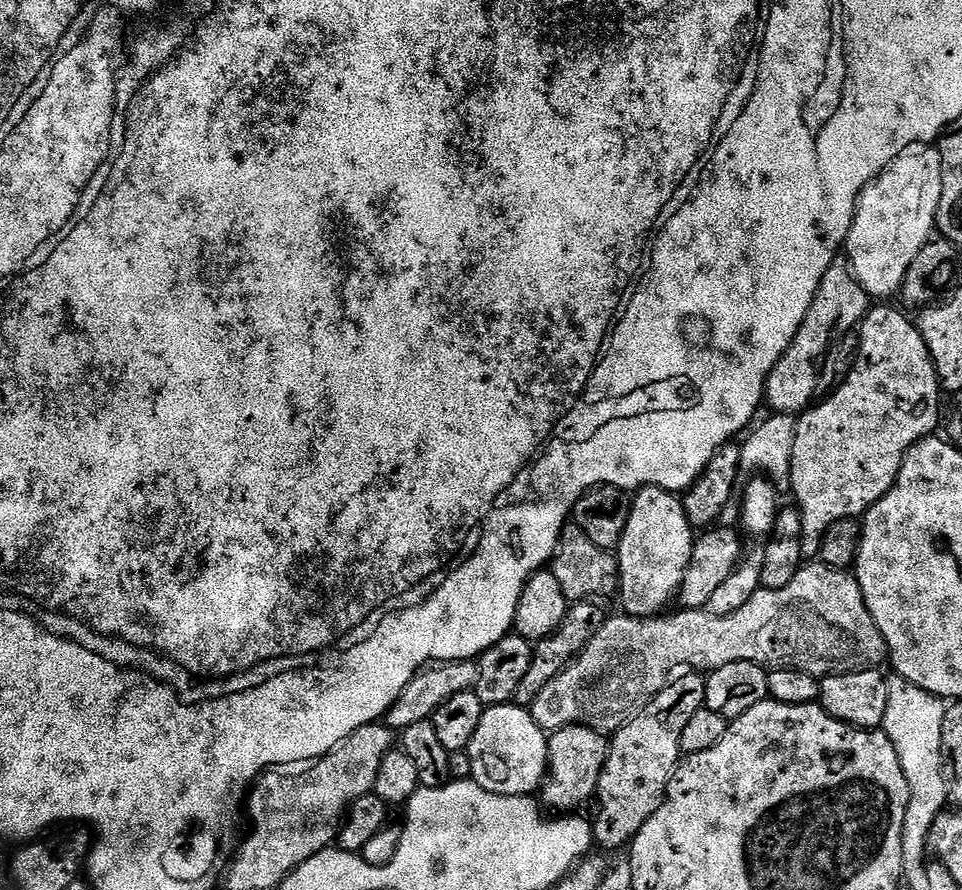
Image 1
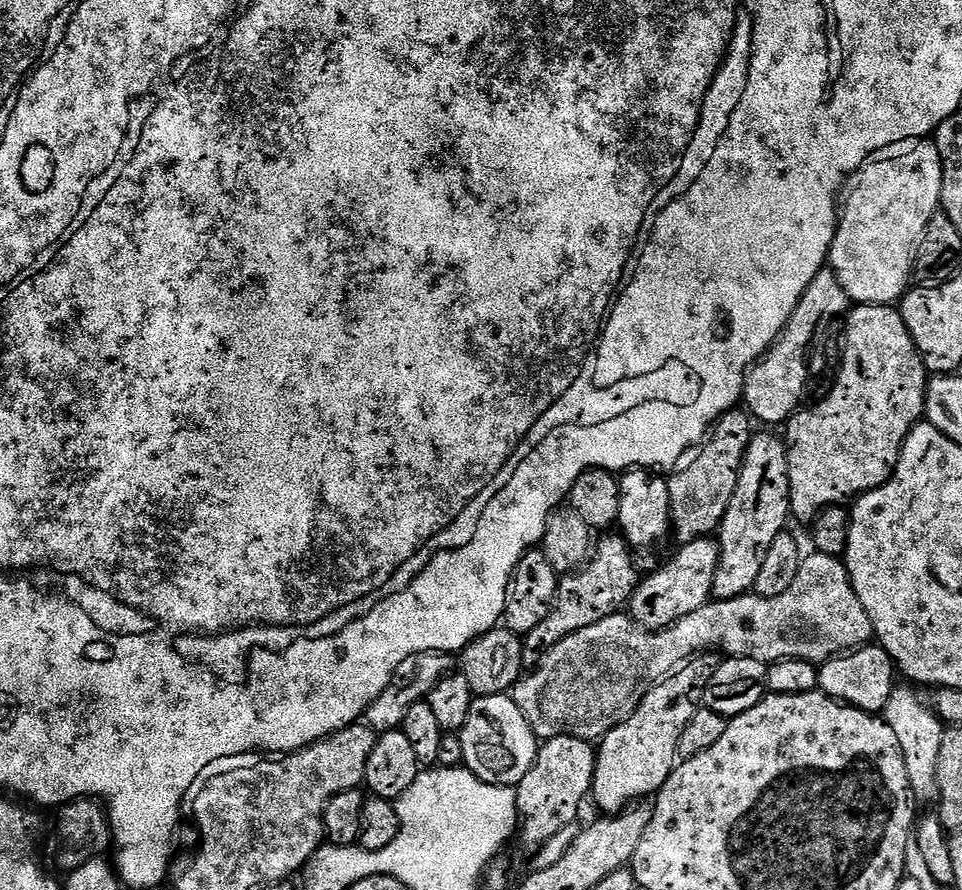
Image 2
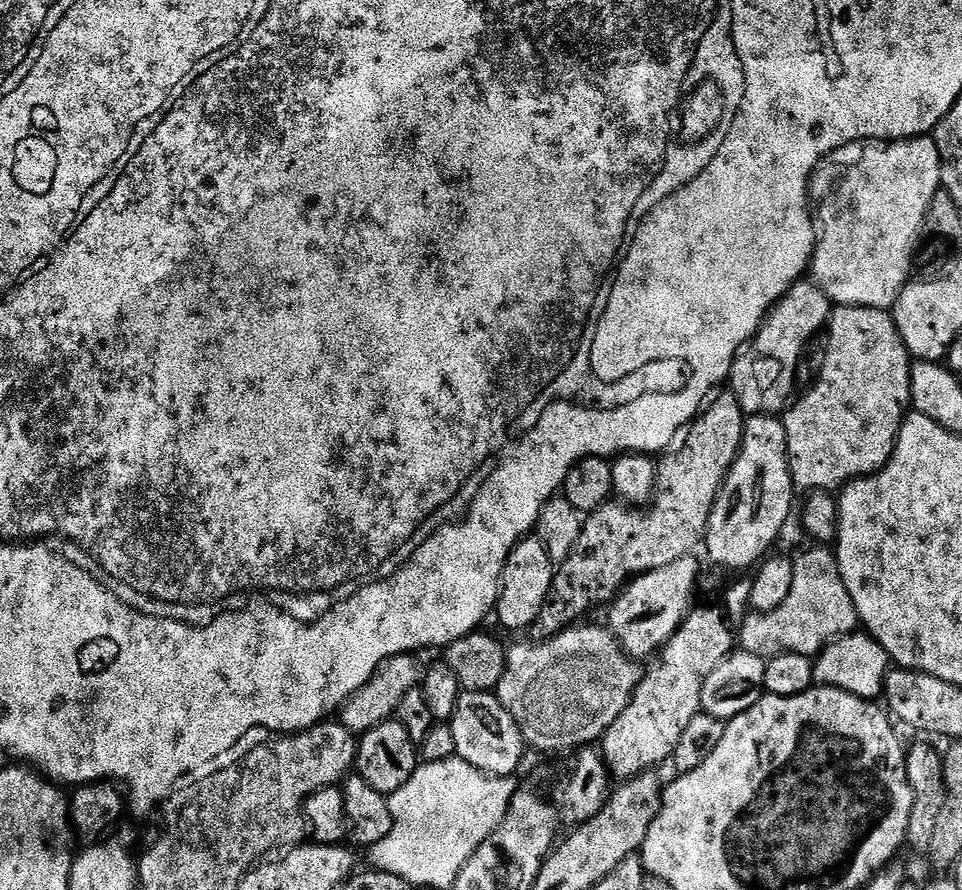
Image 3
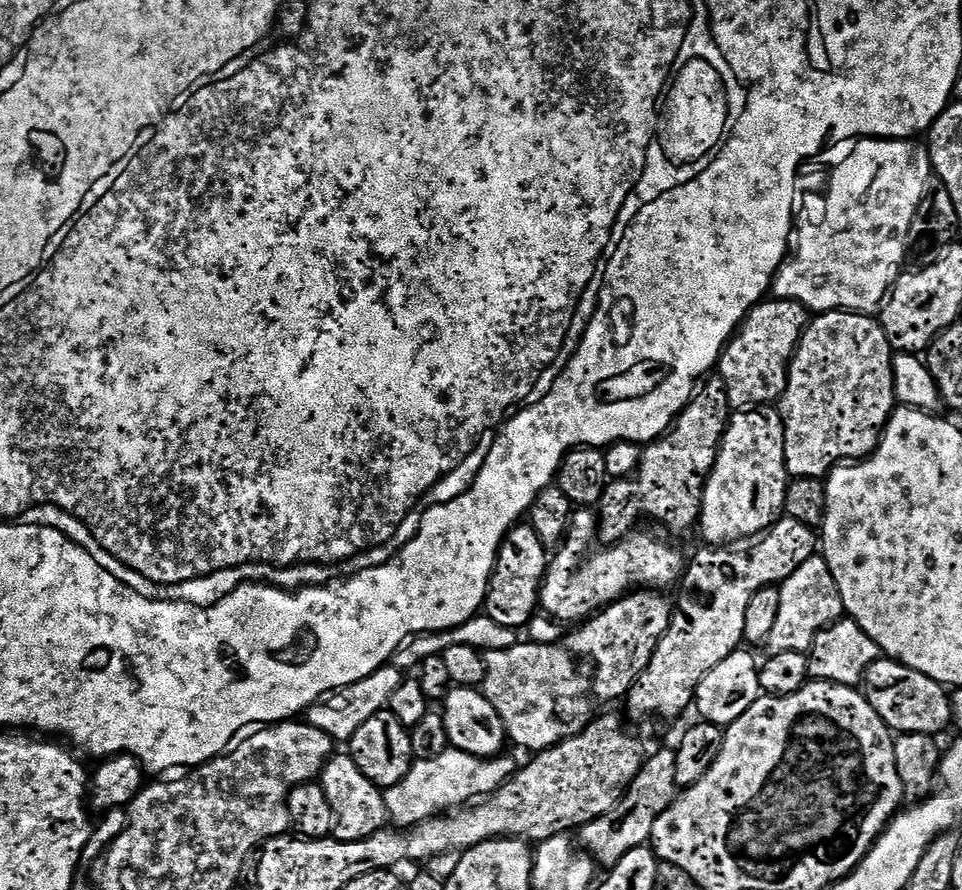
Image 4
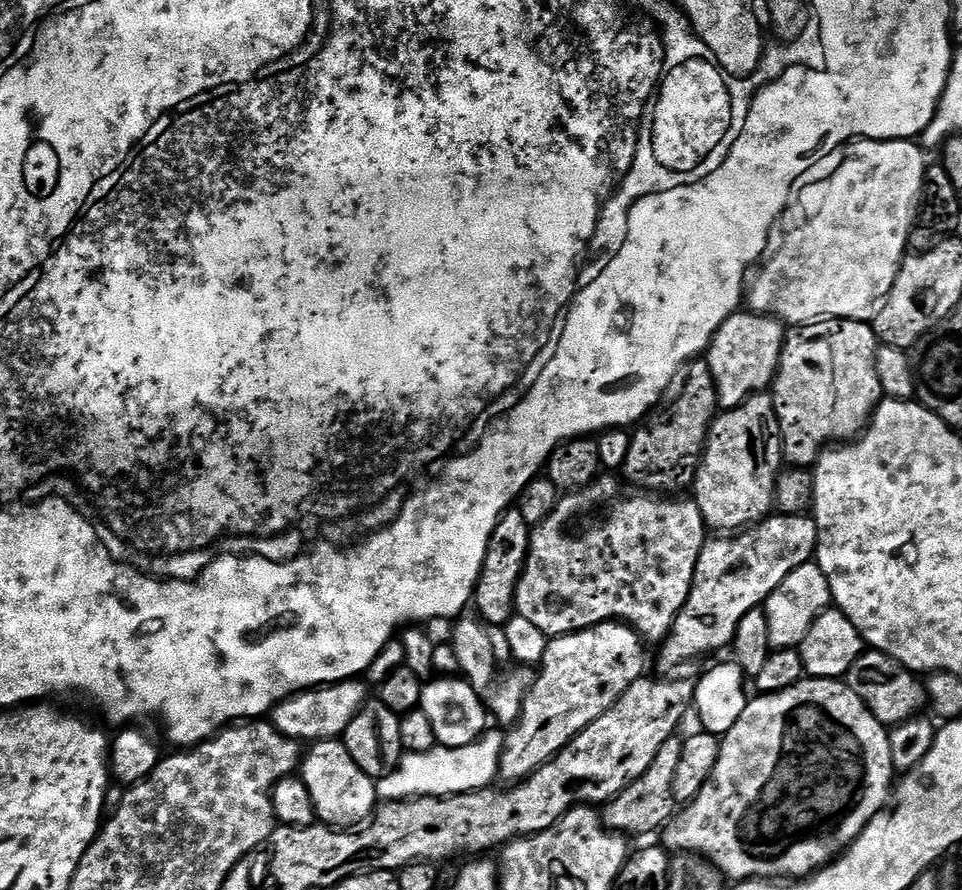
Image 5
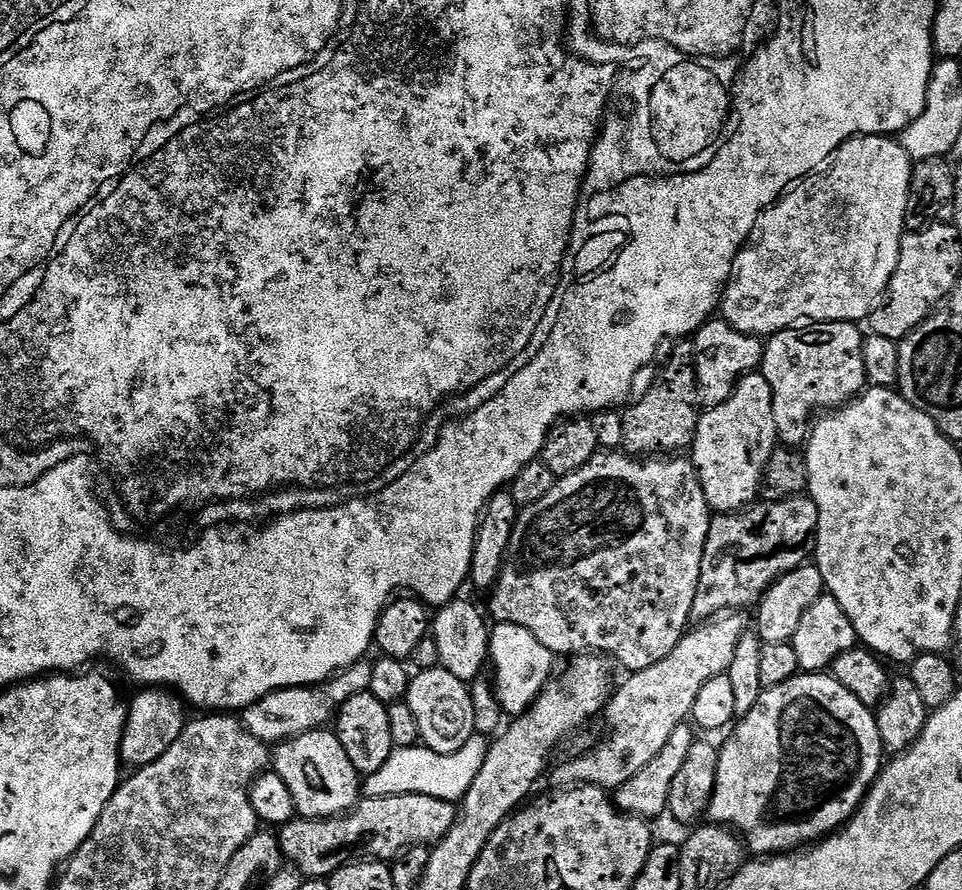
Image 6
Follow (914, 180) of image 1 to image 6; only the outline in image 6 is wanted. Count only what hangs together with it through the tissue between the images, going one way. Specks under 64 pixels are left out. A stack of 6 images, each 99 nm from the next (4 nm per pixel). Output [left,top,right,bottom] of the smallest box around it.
[719,135,913,338]

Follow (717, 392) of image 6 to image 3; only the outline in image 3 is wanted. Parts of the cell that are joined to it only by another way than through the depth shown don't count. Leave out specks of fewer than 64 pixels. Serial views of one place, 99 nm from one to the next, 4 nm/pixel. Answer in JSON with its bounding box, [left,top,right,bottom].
[739,282,834,416]

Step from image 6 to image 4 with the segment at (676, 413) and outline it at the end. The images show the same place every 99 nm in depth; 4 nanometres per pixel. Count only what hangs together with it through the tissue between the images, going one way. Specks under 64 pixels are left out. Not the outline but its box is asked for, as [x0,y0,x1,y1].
[598,375,733,546]

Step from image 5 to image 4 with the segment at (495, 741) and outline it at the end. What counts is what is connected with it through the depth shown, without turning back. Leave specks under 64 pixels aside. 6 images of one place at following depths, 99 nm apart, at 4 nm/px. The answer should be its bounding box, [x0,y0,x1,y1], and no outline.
[383,747,518,830]

